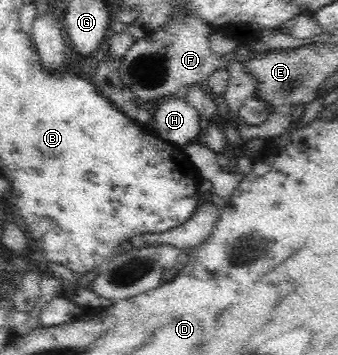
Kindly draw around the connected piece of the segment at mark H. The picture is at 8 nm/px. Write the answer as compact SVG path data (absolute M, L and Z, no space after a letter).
M180 94L165 96L151 105L153 132L164 141L185 147L204 132L200 113Z

